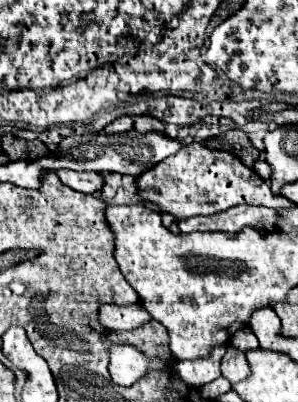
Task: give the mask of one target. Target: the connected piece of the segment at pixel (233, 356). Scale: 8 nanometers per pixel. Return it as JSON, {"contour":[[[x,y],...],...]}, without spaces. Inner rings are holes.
{"contour":[[[229,345],[227,353],[221,359],[221,375],[225,379],[229,379],[231,385],[247,379],[251,375],[251,371],[249,371],[249,363],[247,363],[245,353],[235,349],[233,345]]]}

